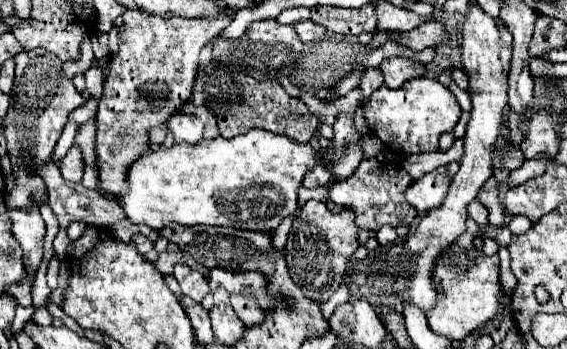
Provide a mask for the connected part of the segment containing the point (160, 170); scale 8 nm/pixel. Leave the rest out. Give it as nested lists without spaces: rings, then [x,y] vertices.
[[[252,129],[232,139],[206,139],[198,147],[174,143],[170,149],[160,145],[148,149],[128,167],[128,191],[118,195],[118,203],[132,223],[146,223],[160,231],[170,223],[178,225],[238,225],[242,229],[268,231],[276,229],[282,219],[296,211],[296,191],[304,175],[320,163],[320,155],[310,145],[298,145],[288,137],[270,131]]]

